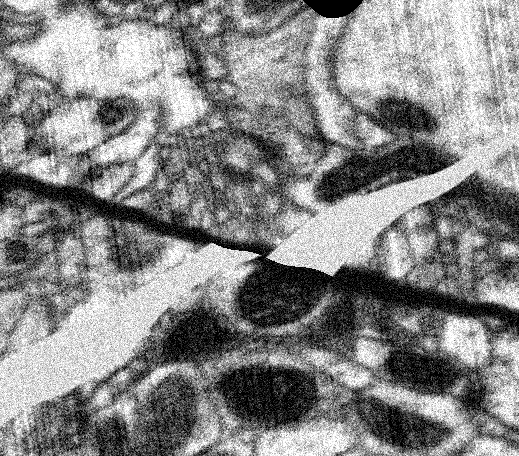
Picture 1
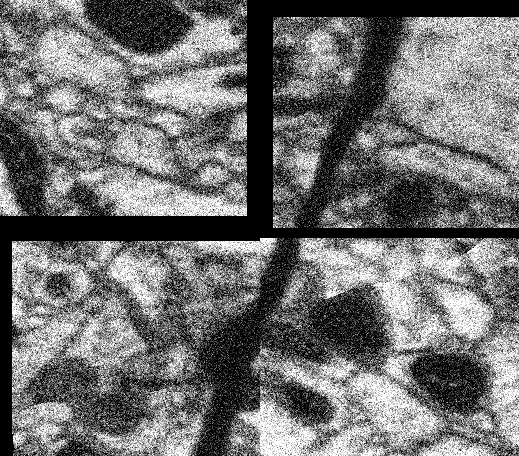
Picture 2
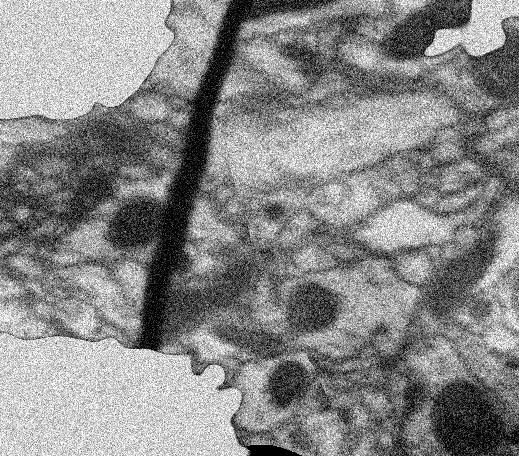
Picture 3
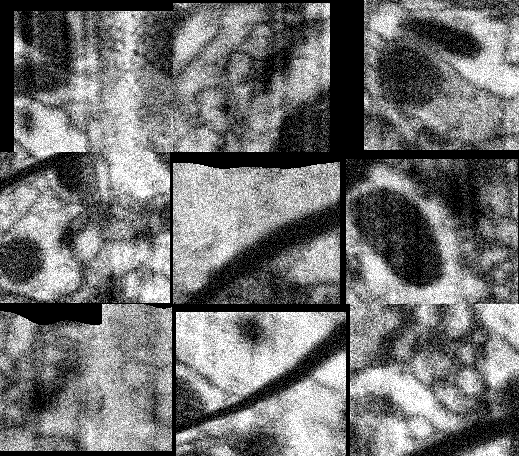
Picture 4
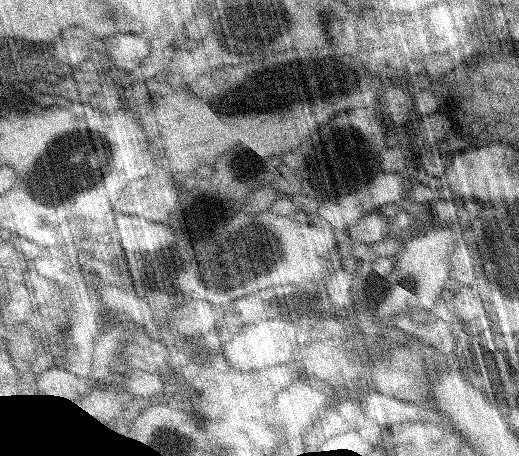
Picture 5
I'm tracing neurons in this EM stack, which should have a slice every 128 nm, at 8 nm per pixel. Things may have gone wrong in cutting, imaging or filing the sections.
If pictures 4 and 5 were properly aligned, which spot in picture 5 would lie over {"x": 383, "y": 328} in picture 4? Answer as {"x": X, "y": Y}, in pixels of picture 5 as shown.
{"x": 488, "y": 116}

